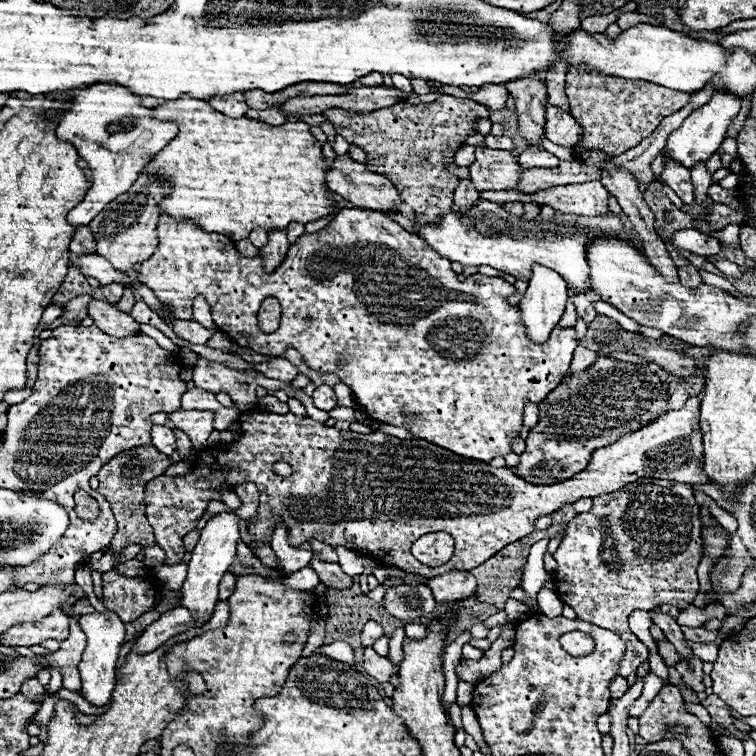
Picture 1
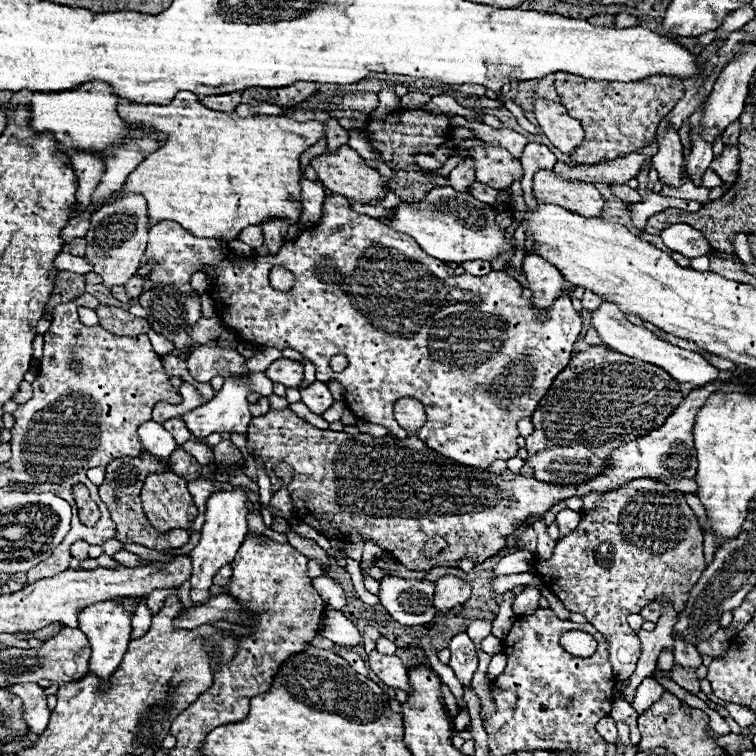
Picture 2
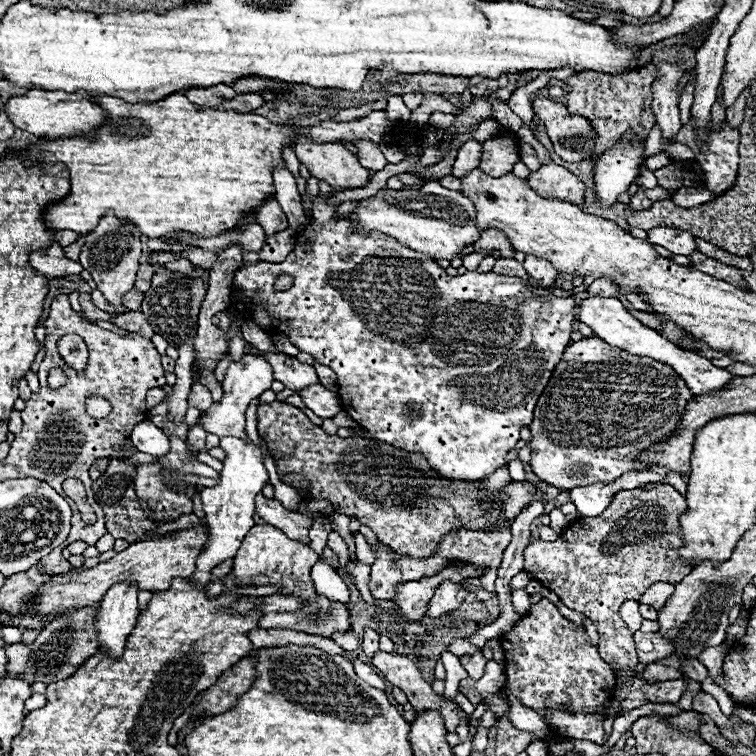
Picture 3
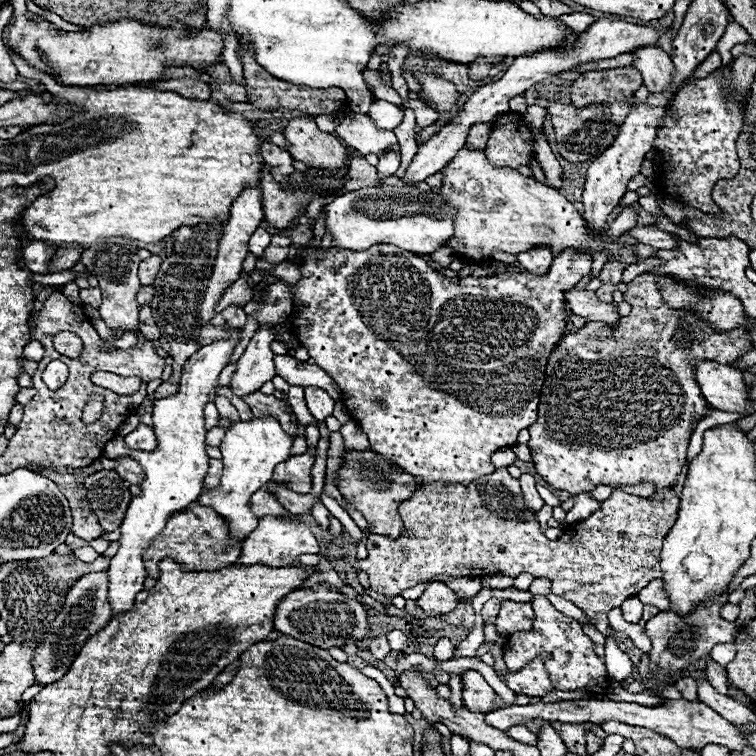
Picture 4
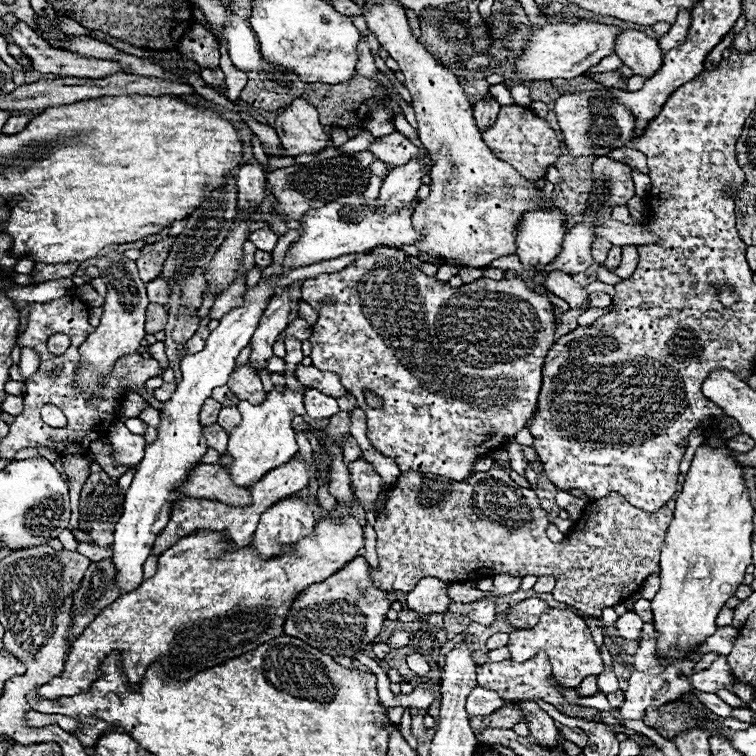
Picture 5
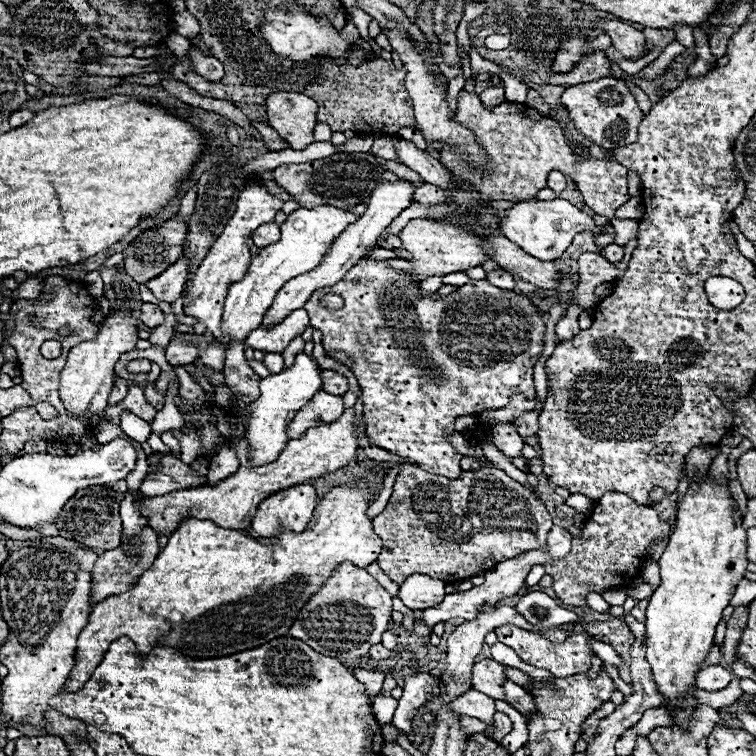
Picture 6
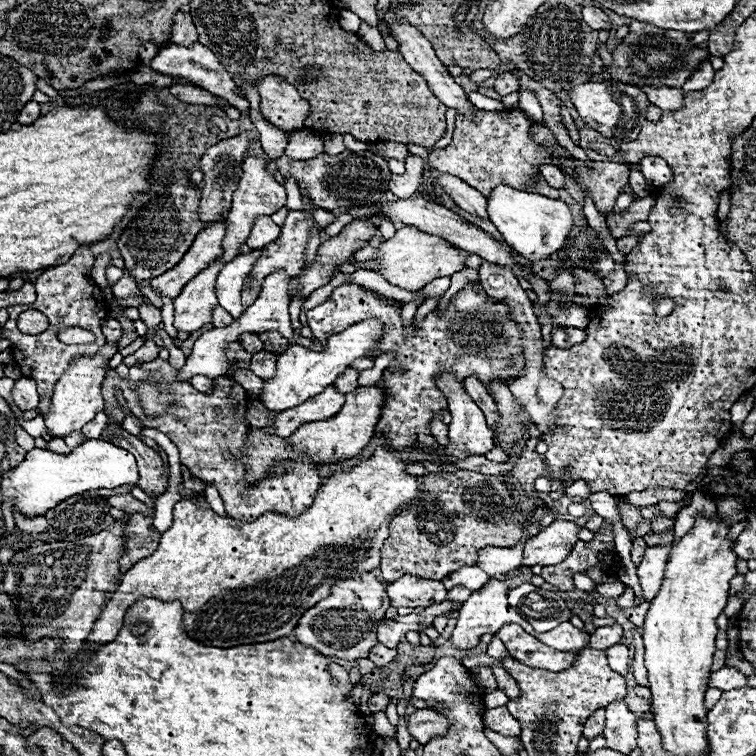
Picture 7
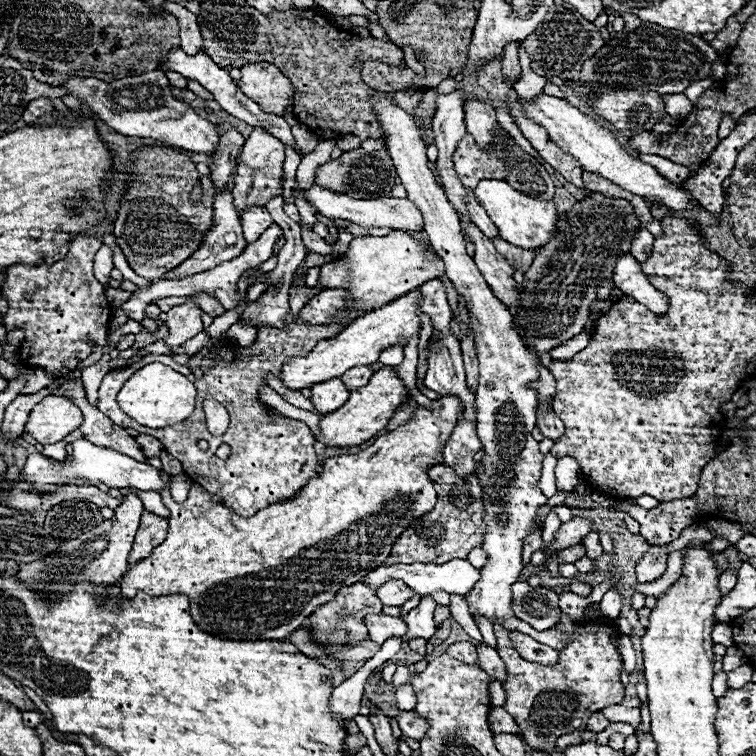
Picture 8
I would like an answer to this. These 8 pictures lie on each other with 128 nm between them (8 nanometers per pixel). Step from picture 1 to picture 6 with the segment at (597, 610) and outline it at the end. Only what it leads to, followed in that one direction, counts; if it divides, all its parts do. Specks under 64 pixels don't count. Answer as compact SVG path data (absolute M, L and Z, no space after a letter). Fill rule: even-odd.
M400 464L400 474L396 476L392 496L386 508L372 520L372 526L384 542L376 562L392 578L392 582L402 584L412 574L428 574L442 582L458 584L476 574L488 572L498 562L516 558L530 550L544 548L553 523L536 492L508 478L498 468L482 466L474 472L462 472L460 478L450 480L444 476L430 474L412 464ZM610 492L596 502L582 526L582 534L572 540L572 550L564 558L544 564L544 568L554 578L552 588L564 604L584 606L588 592L604 594L612 588L628 588L640 576L652 542L666 540L668 534L670 524L660 520L658 512L634 504L628 496Z

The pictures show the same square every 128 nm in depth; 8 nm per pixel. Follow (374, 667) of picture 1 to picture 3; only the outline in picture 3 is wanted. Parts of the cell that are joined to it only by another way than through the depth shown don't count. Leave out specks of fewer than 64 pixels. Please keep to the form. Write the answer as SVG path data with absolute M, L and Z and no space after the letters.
M376 652L372 662L386 682L400 688L408 696L408 702L414 706L414 710L438 710L446 720L446 730L456 732L460 722L456 706L444 696L438 696L430 684L424 682L420 670L406 656Z

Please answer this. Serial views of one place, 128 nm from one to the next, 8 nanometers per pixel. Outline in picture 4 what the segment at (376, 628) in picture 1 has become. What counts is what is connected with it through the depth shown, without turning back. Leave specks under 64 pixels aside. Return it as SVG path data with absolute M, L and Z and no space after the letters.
M380 634L380 636L376 636L376 638L372 640L372 644L370 644L370 652L372 652L372 656L374 656L376 660L382 660L382 658L390 652L390 648L388 648L388 640L386 640L384 634Z

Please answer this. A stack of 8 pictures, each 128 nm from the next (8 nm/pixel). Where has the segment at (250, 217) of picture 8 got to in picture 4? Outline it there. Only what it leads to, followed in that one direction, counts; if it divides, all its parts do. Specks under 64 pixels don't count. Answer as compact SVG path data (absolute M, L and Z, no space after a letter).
M256 228L254 234L250 236L250 252L254 252L256 256L262 256L268 244L270 244L270 234L264 228Z

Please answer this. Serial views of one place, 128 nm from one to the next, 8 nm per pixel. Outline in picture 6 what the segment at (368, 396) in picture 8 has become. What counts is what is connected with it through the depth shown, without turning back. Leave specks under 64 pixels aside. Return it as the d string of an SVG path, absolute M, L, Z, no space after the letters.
M348 408L336 422L310 428L300 440L290 440L276 462L266 466L256 466L256 468L252 468L248 462L246 438L240 438L236 442L240 468L230 478L222 480L216 486L176 490L166 496L144 498L140 512L150 520L150 528L154 528L158 536L162 534L172 536L174 530L182 524L182 520L188 520L190 516L198 520L212 520L222 528L234 528L238 532L248 534L252 516L256 514L258 504L266 500L266 496L272 496L282 488L292 488L292 486L316 480L328 472L336 472L342 466L346 466L356 456L356 450L358 450L356 438L352 434L354 434L354 408Z

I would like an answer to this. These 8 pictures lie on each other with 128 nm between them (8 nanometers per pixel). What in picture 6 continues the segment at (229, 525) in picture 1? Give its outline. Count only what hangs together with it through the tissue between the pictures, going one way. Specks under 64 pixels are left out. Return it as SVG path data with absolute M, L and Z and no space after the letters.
M298 354L292 368L260 380L260 398L258 400L254 400L248 406L242 400L236 400L234 412L238 416L246 418L244 434L248 440L252 466L262 466L262 464L270 464L270 462L278 460L282 448L286 448L286 440L290 440L286 434L288 422L294 420L296 412L302 408L302 404L306 404L306 400L310 400L310 396L314 396L314 392L322 390L322 380L318 376L318 370L320 368L316 366L316 362L310 356Z

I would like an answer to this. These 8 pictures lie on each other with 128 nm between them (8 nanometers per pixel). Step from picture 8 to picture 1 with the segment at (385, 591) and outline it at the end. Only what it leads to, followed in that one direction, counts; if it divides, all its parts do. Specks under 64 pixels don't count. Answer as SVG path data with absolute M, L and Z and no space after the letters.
M452 570L448 574L430 578L428 588L432 590L438 604L448 604L448 602L456 602L474 594L476 576L470 570Z

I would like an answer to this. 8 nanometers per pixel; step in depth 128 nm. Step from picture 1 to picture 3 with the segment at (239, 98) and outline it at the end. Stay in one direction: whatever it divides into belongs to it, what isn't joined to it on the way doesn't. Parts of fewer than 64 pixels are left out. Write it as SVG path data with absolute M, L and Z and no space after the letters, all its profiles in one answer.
M214 86L214 88L190 88L184 92L190 102L206 106L206 108L216 108L224 100L232 100L236 96L232 86Z

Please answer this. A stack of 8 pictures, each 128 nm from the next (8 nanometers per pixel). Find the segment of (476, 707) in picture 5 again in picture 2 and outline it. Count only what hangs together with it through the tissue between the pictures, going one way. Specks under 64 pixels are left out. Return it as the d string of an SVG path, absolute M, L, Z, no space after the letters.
M494 654L492 660L490 660L490 666L488 666L488 678L494 680L496 676L500 676L506 668L506 656L504 654Z

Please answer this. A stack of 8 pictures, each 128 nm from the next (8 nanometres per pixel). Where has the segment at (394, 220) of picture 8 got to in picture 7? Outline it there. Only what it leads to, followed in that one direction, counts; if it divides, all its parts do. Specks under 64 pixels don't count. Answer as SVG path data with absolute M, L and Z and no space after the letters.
M410 198L410 200L396 200L396 202L386 202L386 204L374 204L370 208L350 208L348 210L354 218L366 218L366 216L372 216L376 212L382 212L382 216L386 220L396 220L396 222L402 222L406 226L416 226L416 228L422 228L424 232L430 232L430 234L436 234L436 236L442 236L444 240L452 240L454 246L470 252L470 254L478 254L480 258L488 260L488 262L494 262L498 266L504 266L504 268L510 268L514 272L516 278L528 278L532 268L530 268L530 260L526 260L524 256L520 256L518 252L514 252L510 246L504 246L500 244L498 240L494 240L492 234L480 230L478 226L466 222L462 216L454 214L452 210L444 208L444 206L438 206L438 204L432 204L432 202L426 202L424 198Z

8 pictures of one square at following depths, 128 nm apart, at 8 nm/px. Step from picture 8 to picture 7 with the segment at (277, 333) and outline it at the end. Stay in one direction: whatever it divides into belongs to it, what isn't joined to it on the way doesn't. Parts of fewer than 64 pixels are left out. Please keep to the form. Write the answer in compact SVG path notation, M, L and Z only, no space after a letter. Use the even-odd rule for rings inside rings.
M156 358L152 362L144 362L140 366L132 366L130 368L130 374L126 380L118 378L116 372L108 372L106 378L104 378L104 386L102 386L102 394L104 394L104 404L106 404L106 414L112 414L112 418L116 418L118 422L124 420L124 414L114 398L114 388L120 388L124 392L124 398L126 398L126 404L130 408L130 412L140 418L140 422L144 424L144 428L158 428L162 430L180 450L180 462L190 470L194 472L194 476L202 478L206 484L214 484L224 500L224 506L226 506L226 512L230 518L236 518L236 520L242 520L242 522L254 522L258 516L262 516L264 512L280 512L284 516L300 516L302 512L306 512L306 508L310 508L310 504L314 502L314 496L320 488L320 478L318 478L318 470L314 464L310 464L308 460L300 460L300 462L286 462L282 466L276 466L276 470L262 478L260 482L256 482L254 486L248 486L244 482L244 464L240 462L240 450L242 450L242 444L246 444L246 434L250 430L250 424L246 422L246 406L248 406L248 394L244 392L244 388L234 382L232 378L228 376L222 376L222 378L216 378L214 380L214 392L210 396L194 390L190 386L190 382L182 382L182 384L174 384L172 390L174 390L174 396L176 396L176 402L174 406L168 408L168 412L164 416L158 416L158 418L150 418L150 416L144 416L144 410L142 406L138 404L138 400L132 396L138 380L146 378L146 372L152 376L154 382L162 382L162 384L172 384L178 370L174 370L166 360L162 358ZM218 408L220 408L220 418L222 418L222 424L214 424L214 418L218 420ZM224 450L232 452L236 456L236 464L232 460L226 460L226 458L218 458Z

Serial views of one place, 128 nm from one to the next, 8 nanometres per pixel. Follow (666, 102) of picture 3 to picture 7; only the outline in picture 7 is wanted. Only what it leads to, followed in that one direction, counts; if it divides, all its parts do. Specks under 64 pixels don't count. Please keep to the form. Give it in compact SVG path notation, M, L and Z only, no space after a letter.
M584 6L582 16L584 16L584 22L594 30L610 30L612 28L612 20L596 6Z

